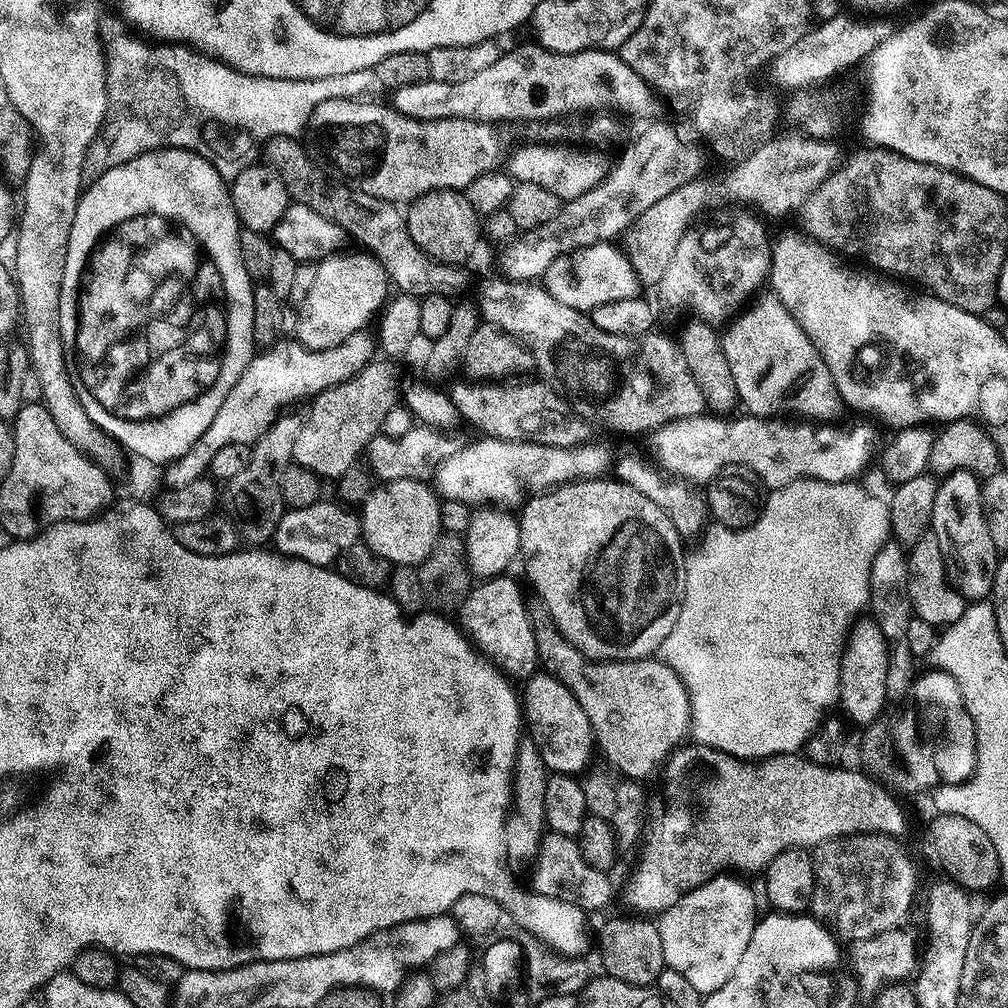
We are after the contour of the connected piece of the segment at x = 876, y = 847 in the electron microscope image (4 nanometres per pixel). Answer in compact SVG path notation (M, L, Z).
M889 836L845 837L837 844L820 846L813 851L814 892L810 910L813 917L826 925L837 937L849 943L877 937L890 929L905 927L916 896L916 868L900 848L900 842Z

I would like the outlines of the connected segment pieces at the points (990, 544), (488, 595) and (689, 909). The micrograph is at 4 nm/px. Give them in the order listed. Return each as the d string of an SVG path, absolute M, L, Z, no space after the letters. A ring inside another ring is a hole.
M954 470L937 483L930 530L934 538L938 538L938 546L942 546L942 558L948 568L948 578L952 585L961 592L965 601L983 601L992 591L992 579L998 563L998 555L996 556L998 546L990 534L988 515L984 513L984 490L981 477L966 470Z
M501 574L481 579L460 605L458 624L464 635L506 676L513 681L524 682L537 675L540 663L538 642L534 642L532 614L529 605L524 605L524 592L519 582L510 577Z
M736 874L711 876L705 884L690 890L674 906L659 913L665 965L678 970L702 994L718 990L718 986L730 979L746 951L750 934L756 929L756 896L744 880L747 879Z

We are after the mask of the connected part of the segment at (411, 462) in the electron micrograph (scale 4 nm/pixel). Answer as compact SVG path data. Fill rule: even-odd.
M417 423L402 438L390 438L377 434L366 449L366 460L375 479L380 482L398 482L399 480L431 481L444 462L465 448L466 440L456 430L432 428L428 424Z

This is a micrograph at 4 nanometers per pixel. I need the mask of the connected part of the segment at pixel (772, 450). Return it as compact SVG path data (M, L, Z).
M701 414L698 416L691 416L690 419L686 419L686 420L676 420L672 424L664 424L663 427L655 429L654 432L654 437L656 436L656 456L654 455L655 461L659 464L659 467L661 469L664 469L667 473L679 476L681 479L687 480L696 486L707 485L708 481L713 480L713 478L718 475L718 473L724 471L724 469L726 468L731 468L732 465L734 464L737 464L738 466L742 466L743 468L748 468L750 471L752 471L753 474L756 476L757 480L760 481L761 485L763 485L765 489L771 490L774 488L781 488L782 486L786 486L787 484L789 484L790 482L794 482L795 480L821 480L822 482L834 482L835 484L846 484L855 481L857 477L859 477L856 475L858 475L859 472L862 471L863 468L866 467L867 464L871 462L871 460L873 463L874 457L877 455L878 452L878 444L876 448L876 432L868 424L848 424L845 426L845 428L839 428L839 426L836 424L830 424L832 422L800 422L804 424L795 424L795 422L792 421L795 419L792 418L765 418L763 416L750 416L747 414L740 414L740 417L738 417L737 420L726 420L726 419L730 419L730 418L725 418L723 415L720 414Z

